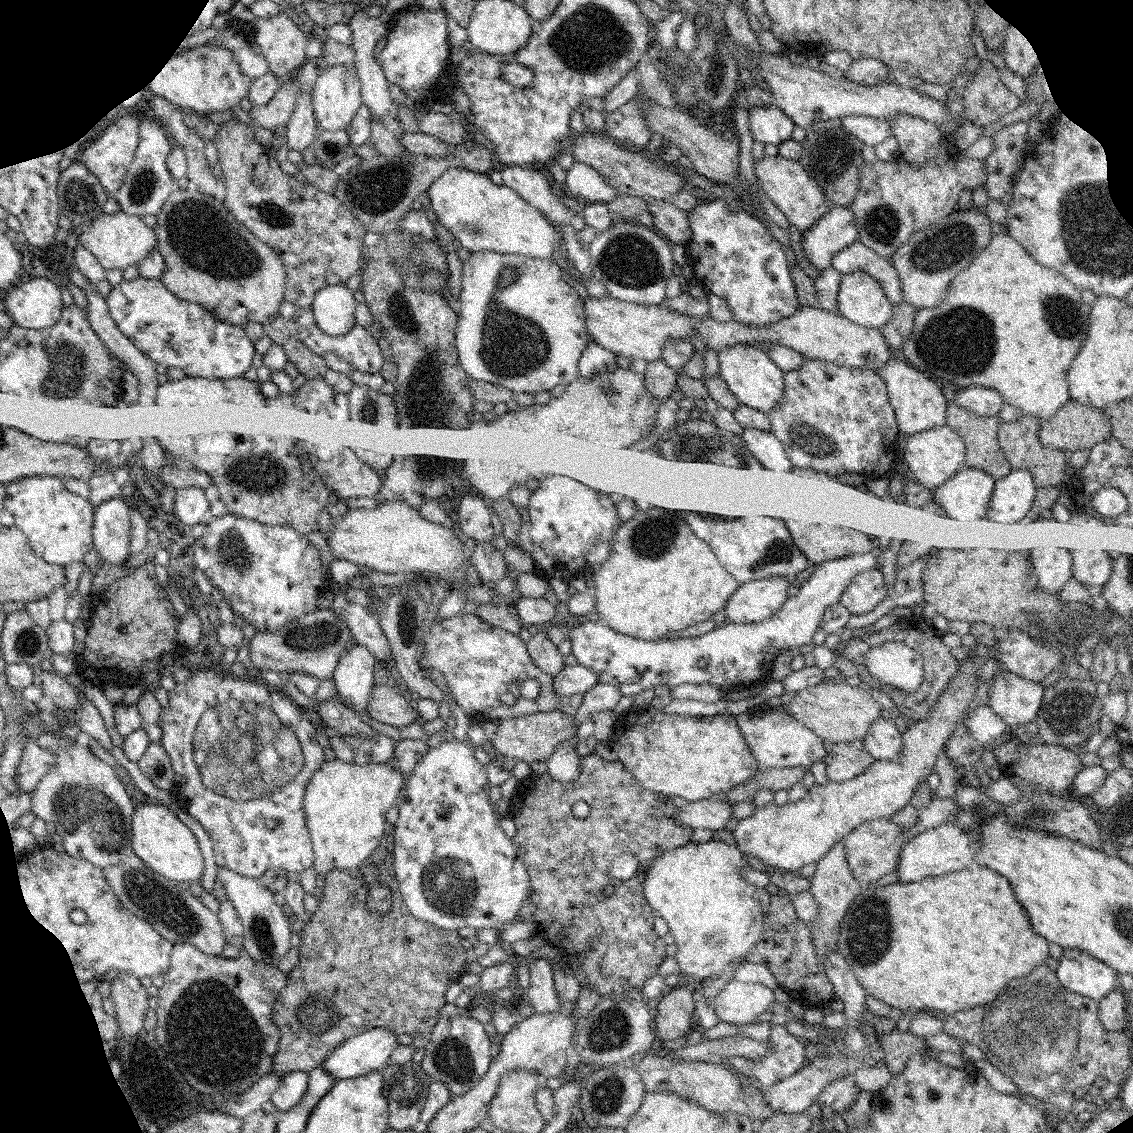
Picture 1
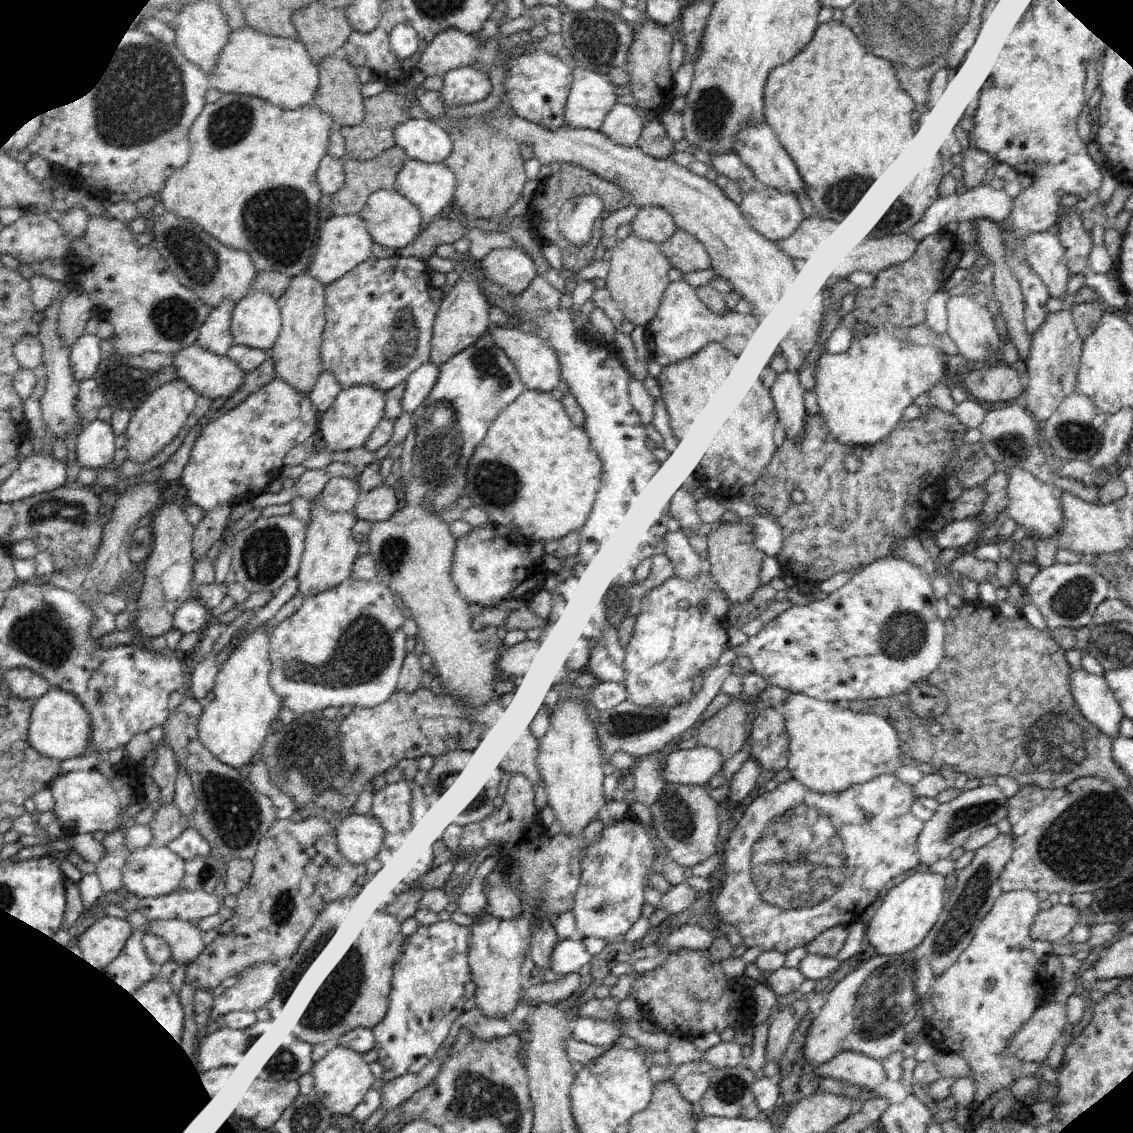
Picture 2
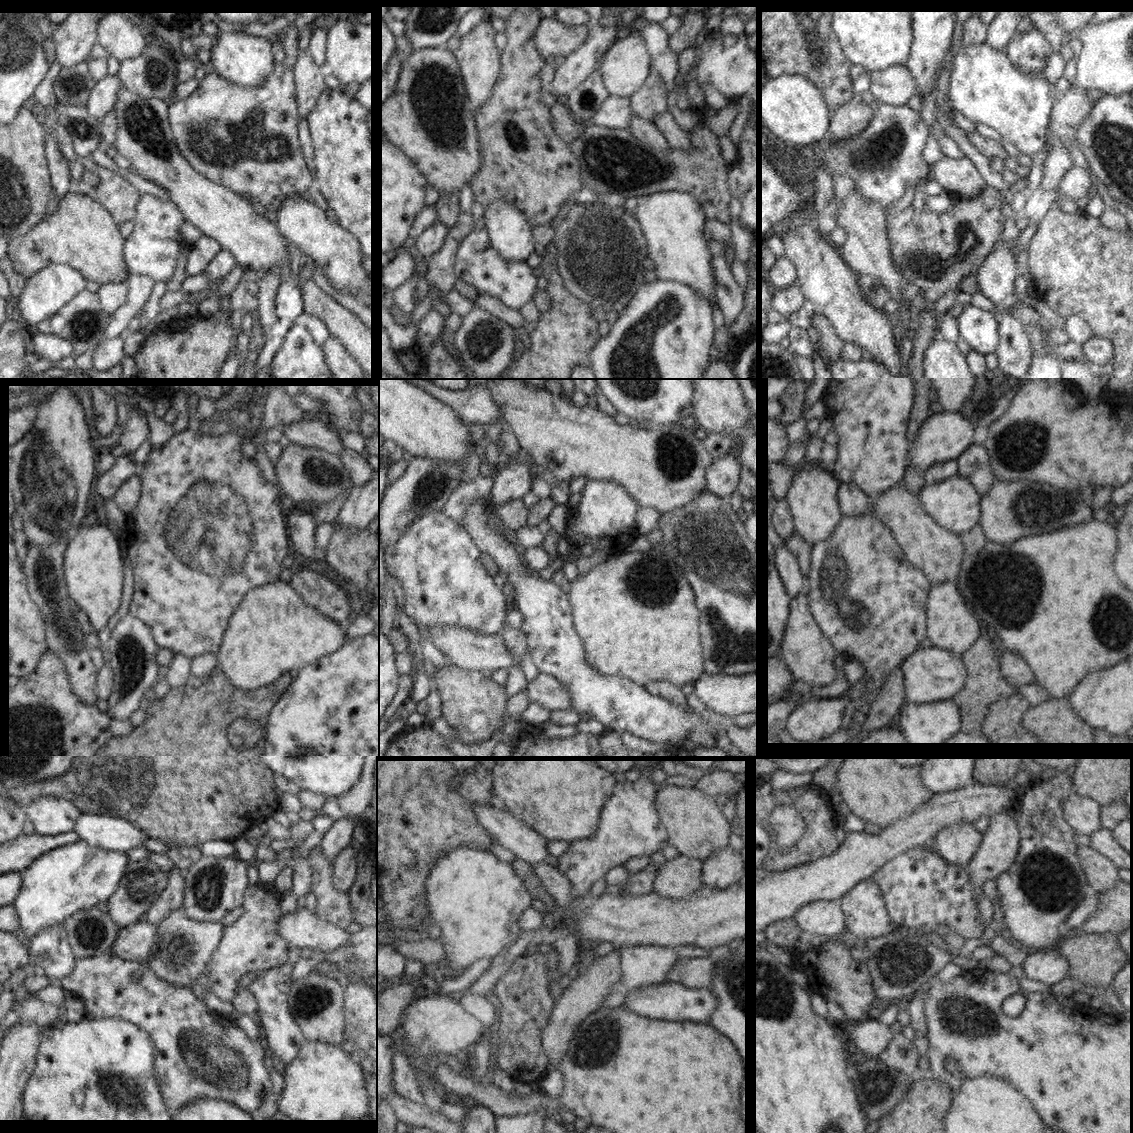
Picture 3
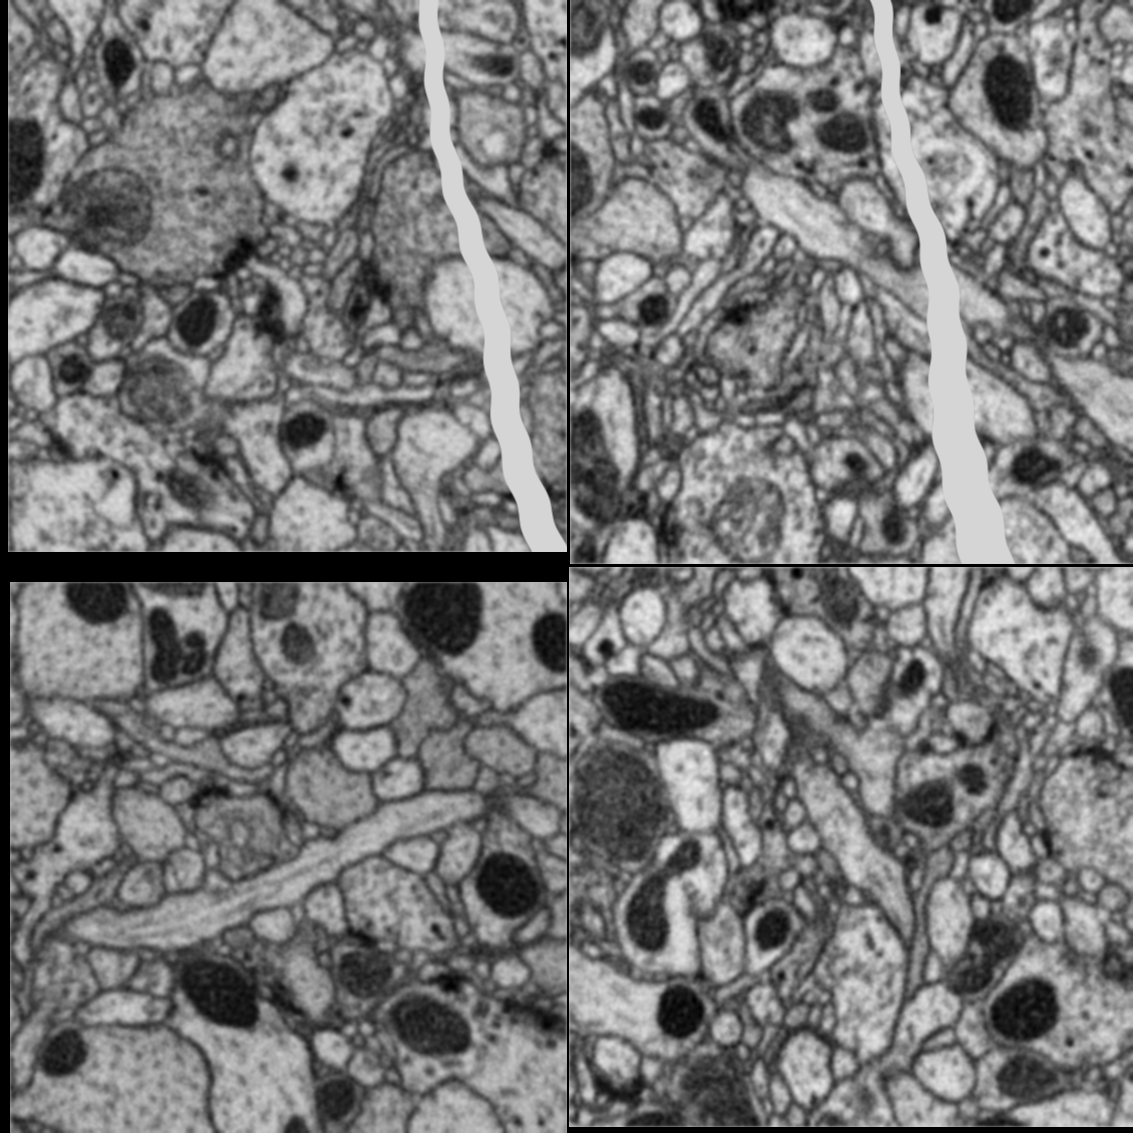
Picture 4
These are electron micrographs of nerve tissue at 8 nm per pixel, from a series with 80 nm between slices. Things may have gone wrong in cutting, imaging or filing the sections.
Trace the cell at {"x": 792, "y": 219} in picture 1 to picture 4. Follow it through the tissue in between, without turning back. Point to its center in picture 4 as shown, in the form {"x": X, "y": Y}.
{"x": 950, "y": 922}

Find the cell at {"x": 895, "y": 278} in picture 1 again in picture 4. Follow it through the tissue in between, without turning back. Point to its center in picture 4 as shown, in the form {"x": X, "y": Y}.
{"x": 971, "y": 1032}

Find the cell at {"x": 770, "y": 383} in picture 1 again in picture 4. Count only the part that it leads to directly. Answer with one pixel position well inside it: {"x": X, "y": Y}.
{"x": 804, "y": 1059}

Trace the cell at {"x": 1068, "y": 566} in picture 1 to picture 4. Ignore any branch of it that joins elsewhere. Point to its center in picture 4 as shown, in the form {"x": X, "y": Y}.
{"x": 419, "y": 855}

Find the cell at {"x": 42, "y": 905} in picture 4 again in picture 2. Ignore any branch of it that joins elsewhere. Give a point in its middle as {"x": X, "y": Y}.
{"x": 684, "y": 325}

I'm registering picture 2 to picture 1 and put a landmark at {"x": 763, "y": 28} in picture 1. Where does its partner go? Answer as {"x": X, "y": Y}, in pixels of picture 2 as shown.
{"x": 2, "y": 468}

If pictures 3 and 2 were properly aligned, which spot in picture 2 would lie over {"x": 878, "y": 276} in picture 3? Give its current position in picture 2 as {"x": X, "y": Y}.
{"x": 126, "y": 554}

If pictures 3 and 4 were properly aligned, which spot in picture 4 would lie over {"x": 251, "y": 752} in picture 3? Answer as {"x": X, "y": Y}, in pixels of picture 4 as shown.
{"x": 236, "y": 165}

